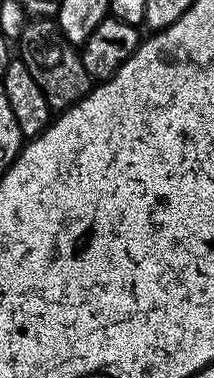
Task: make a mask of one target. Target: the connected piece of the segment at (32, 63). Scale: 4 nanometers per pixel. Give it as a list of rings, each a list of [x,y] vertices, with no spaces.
[[[33,18],[26,23],[18,40],[18,57],[30,69],[30,77],[38,81],[38,89],[42,89],[53,112],[59,113],[73,107],[94,86],[94,80],[86,73],[86,65],[82,65],[77,48],[64,38],[55,18]]]

